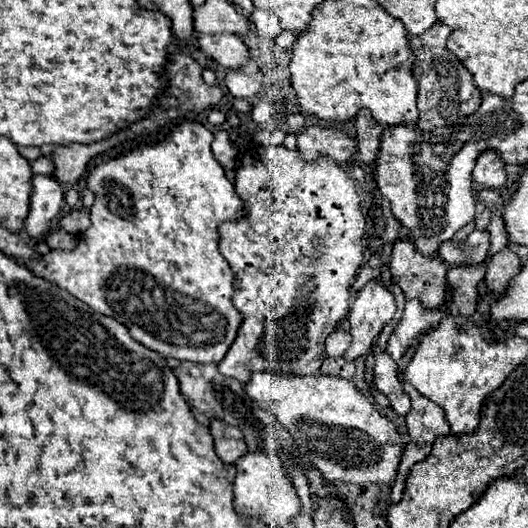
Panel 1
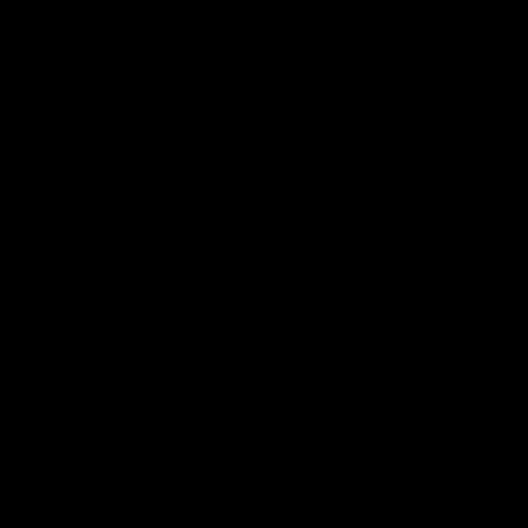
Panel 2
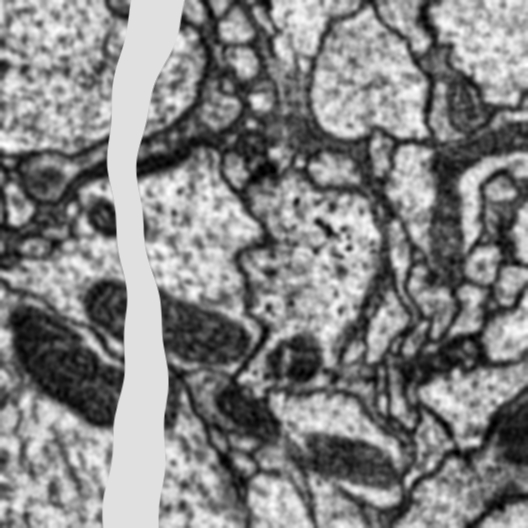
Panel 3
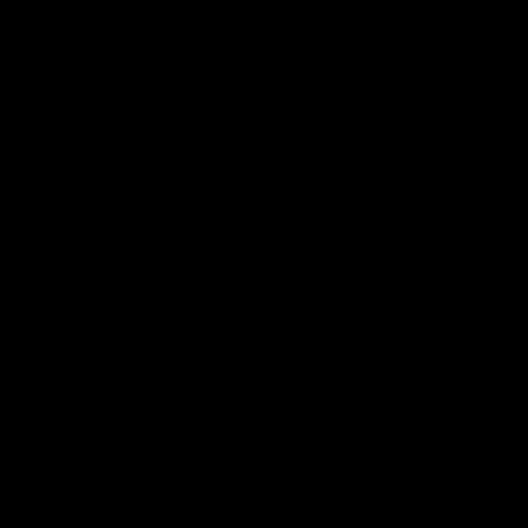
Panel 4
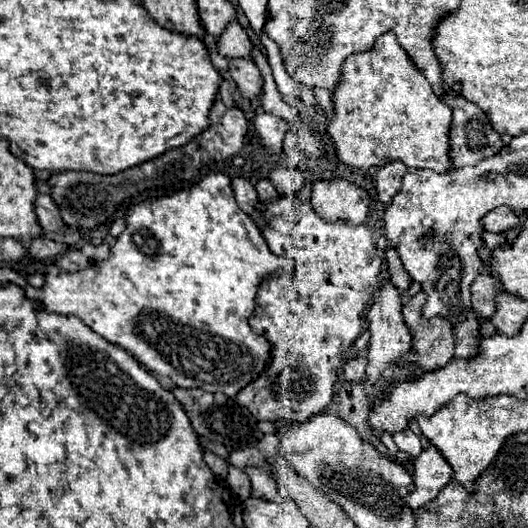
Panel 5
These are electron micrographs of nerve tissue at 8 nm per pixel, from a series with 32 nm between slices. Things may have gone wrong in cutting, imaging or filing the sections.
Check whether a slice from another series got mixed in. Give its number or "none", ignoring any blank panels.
none

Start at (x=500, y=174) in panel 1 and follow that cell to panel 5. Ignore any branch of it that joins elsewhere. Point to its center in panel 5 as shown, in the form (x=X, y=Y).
(x=502, y=219)

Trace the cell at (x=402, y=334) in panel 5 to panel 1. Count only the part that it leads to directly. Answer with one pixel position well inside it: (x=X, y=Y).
(x=375, y=305)

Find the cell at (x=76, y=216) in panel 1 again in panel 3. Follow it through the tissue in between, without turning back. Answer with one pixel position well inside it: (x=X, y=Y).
(x=57, y=234)

